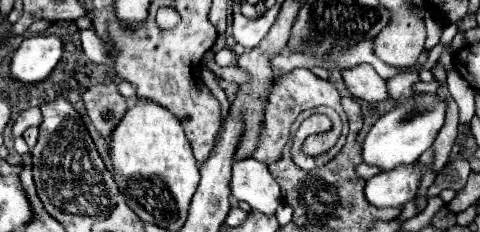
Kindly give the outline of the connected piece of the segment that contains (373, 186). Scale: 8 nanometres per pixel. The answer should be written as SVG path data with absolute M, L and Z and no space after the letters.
M394 168L386 174L376 174L364 186L366 200L378 208L400 208L416 196L420 172L412 168Z

